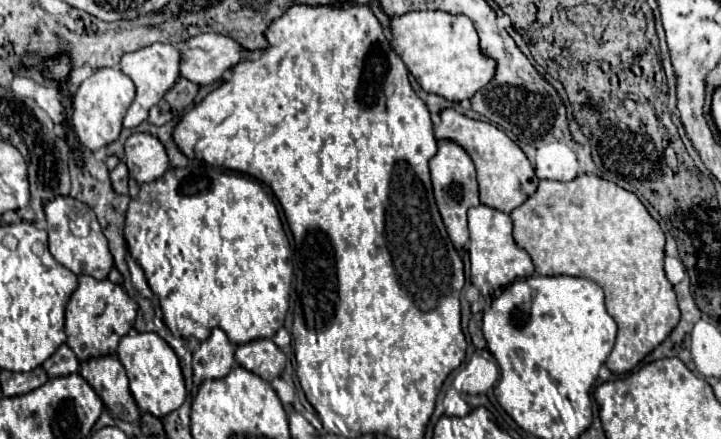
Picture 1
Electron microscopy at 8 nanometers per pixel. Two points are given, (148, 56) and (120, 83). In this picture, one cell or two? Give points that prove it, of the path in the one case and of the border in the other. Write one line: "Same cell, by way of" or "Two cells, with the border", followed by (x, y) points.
Two cells, with the border (118, 66), (123, 73), (126, 73), (133, 80), (136, 87), (135, 98), (125, 113), (122, 128)

